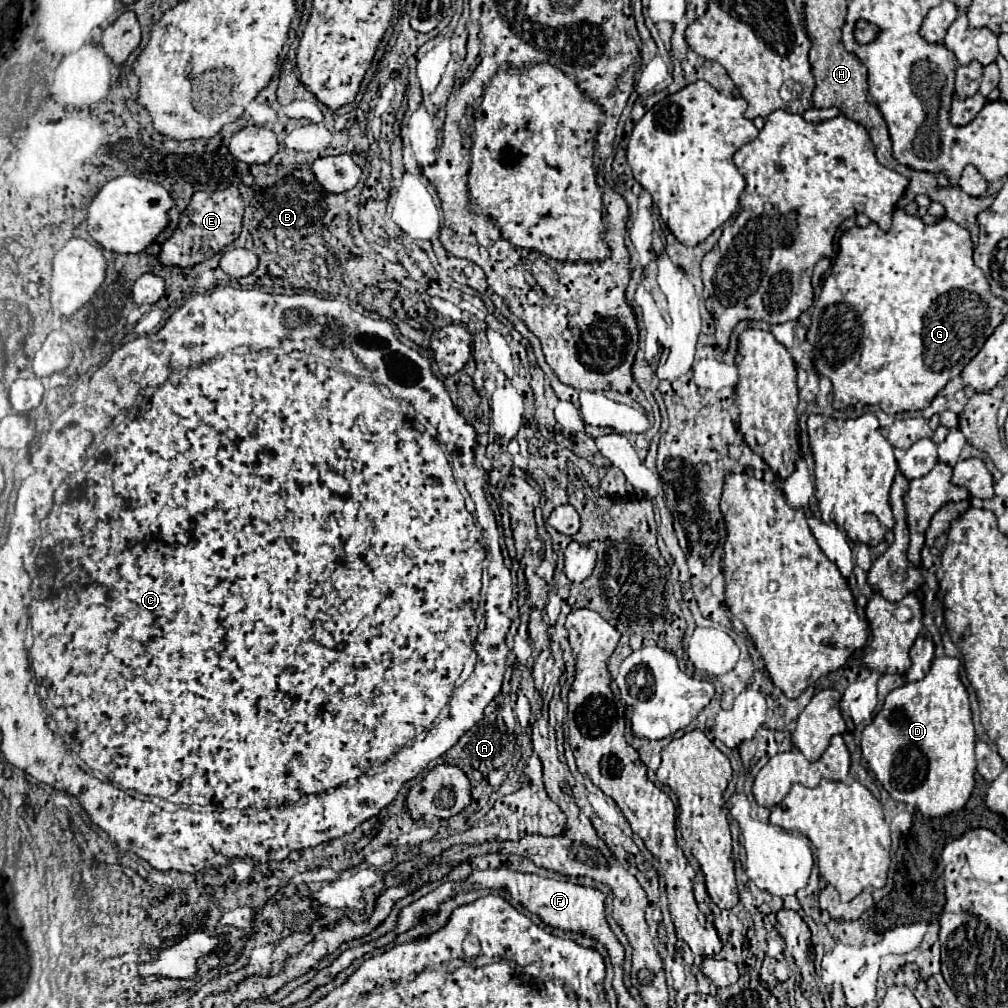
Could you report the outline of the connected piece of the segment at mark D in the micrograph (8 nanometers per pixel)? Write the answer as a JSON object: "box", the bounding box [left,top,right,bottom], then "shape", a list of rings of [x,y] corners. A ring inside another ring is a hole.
{"box":[862,657,974,817],"shape":[[[934,657],[922,681],[888,693],[882,709],[862,731],[862,755],[894,801],[916,807],[926,817],[958,811],[974,789],[974,723],[968,691],[960,681],[960,659]]]}

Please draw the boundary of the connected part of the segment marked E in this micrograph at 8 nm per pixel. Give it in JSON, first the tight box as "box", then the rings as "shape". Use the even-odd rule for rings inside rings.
{"box":[160,185,244,269],"shape":[[[230,185],[222,191],[212,191],[212,193],[202,193],[202,191],[194,193],[188,207],[180,215],[180,223],[176,231],[160,245],[160,263],[176,265],[184,269],[214,257],[226,245],[238,239],[240,227],[242,227],[242,215],[244,215],[244,201],[236,185]]]}

